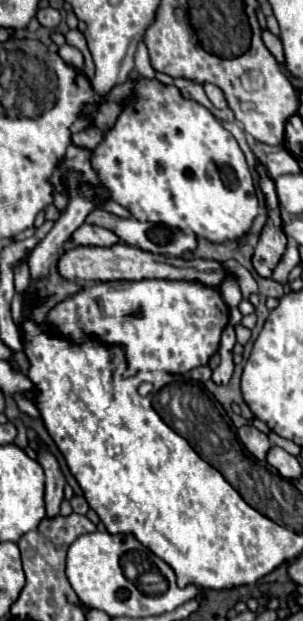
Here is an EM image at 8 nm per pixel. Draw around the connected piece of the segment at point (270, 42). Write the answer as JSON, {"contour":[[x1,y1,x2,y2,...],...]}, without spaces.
{"contour":[[266,29,262,30,262,38,269,51,275,56,277,62,280,63,281,66,284,66,285,57,280,38]]}

